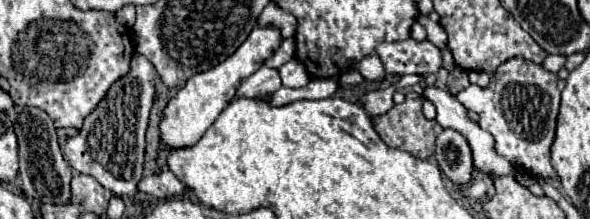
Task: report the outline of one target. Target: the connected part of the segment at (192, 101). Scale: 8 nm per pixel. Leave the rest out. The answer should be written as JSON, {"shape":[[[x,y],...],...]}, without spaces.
{"shape":[[[253,28],[253,32],[247,36],[247,40],[235,50],[233,56],[229,56],[225,62],[213,66],[207,72],[193,74],[187,84],[177,90],[173,98],[169,98],[163,120],[159,122],[159,134],[161,144],[165,148],[187,148],[201,140],[205,130],[215,122],[215,118],[221,114],[221,110],[227,106],[227,102],[235,96],[235,90],[239,88],[241,80],[249,78],[253,72],[261,68],[261,64],[279,48],[281,34],[273,28]]]}

